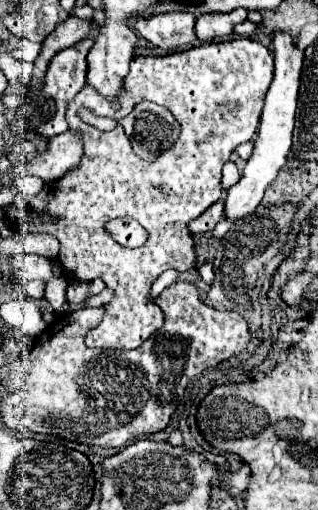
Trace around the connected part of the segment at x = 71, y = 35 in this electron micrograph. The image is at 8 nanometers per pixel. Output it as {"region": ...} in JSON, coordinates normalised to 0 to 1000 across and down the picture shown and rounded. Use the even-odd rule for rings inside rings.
{"region":[[[217,31],[211,43],[186,47],[186,51],[142,75],[135,98],[129,98],[129,106],[116,110],[110,129],[123,129],[129,141],[148,141],[148,129],[154,129],[160,114],[167,114],[186,98],[217,94],[217,90],[242,86],[248,78],[274,75],[280,51],[286,51],[280,39],[255,39],[255,35],[242,35],[242,31]]]}

